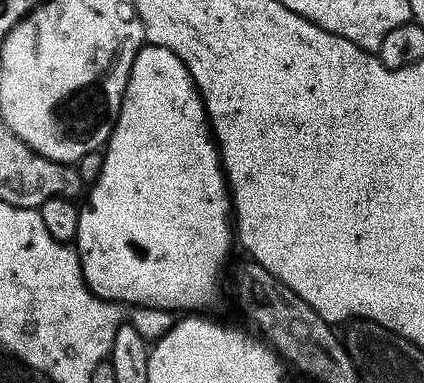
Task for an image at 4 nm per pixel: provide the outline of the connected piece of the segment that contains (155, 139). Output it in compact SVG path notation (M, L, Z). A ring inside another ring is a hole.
M145 44L144 48L138 51L128 76L116 126L112 128L112 133L108 136L108 144L102 154L104 162L101 173L87 190L87 193L89 191L88 202L79 206L80 218L74 242L76 253L80 256L84 281L92 288L92 294L95 297L101 297L104 301L114 301L128 307L142 309L207 310L204 308L214 304L220 297L220 276L223 273L225 276L226 266L229 264L228 256L232 253L232 245L234 249L234 214L228 180L224 178L224 167L220 164L220 151L216 148L216 138L212 135L212 126L208 119L208 113L204 110L204 101L200 97L199 89L192 81L190 71L185 67L184 61L178 59L178 55L174 55L174 51L149 44Z

